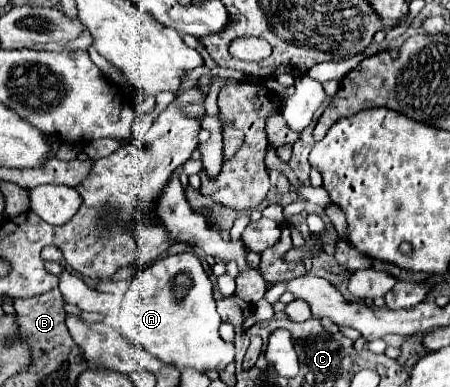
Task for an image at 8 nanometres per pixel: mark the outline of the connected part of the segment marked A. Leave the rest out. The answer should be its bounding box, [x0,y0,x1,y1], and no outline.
[121,252,235,371]

